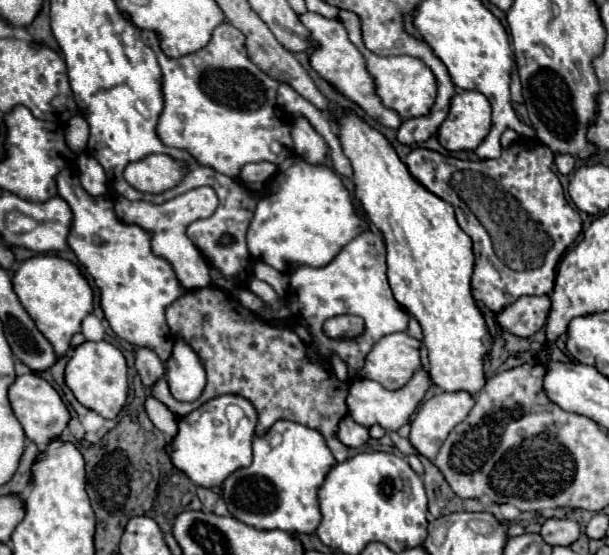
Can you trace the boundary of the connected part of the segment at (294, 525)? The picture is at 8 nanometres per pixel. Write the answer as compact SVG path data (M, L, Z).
M278 420L270 426L264 436L254 436L254 458L246 468L238 468L232 472L222 484L222 500L228 506L228 512L240 522L260 528L260 530L286 530L294 534L310 534L320 524L320 508L318 508L318 486L322 484L328 468L336 464L326 440L320 432L290 420Z

